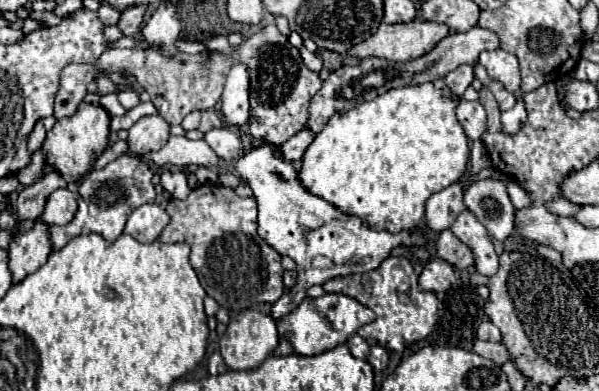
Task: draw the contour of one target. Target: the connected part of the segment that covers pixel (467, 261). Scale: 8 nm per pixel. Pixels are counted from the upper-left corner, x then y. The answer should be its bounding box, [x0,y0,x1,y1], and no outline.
[437,229,475,269]

